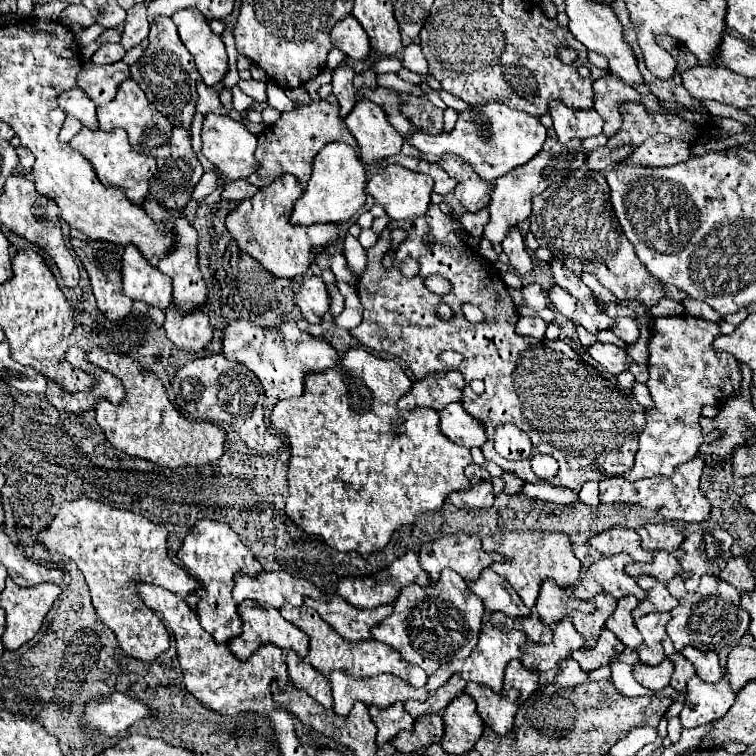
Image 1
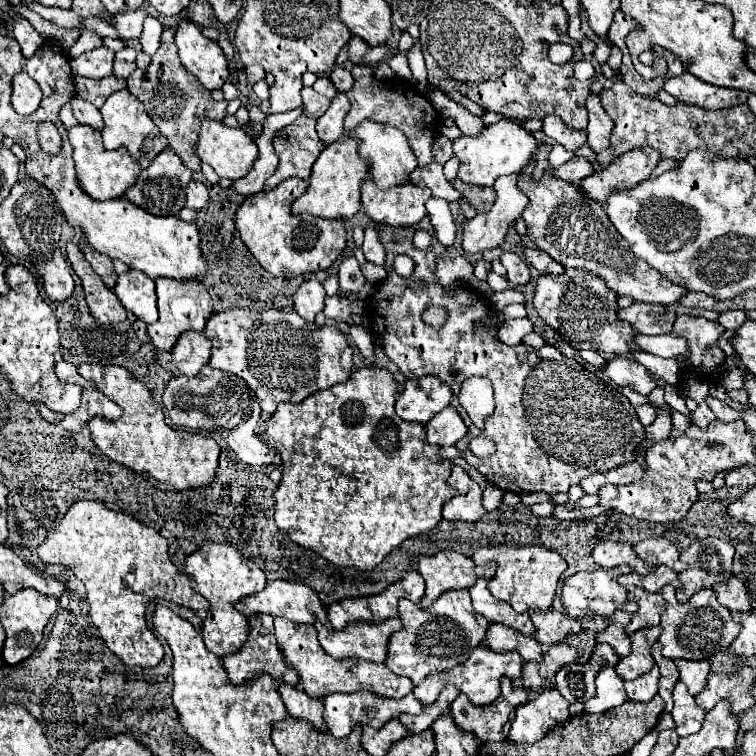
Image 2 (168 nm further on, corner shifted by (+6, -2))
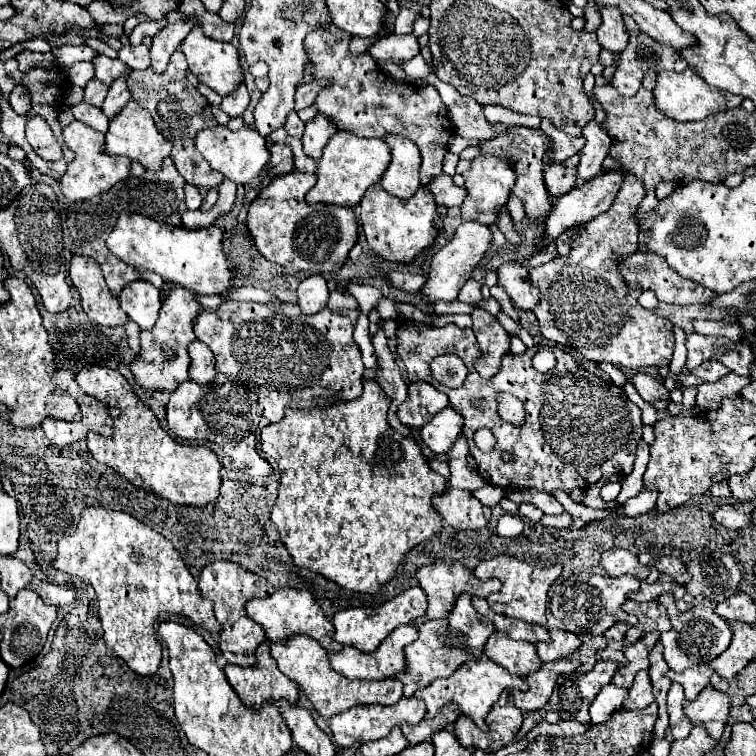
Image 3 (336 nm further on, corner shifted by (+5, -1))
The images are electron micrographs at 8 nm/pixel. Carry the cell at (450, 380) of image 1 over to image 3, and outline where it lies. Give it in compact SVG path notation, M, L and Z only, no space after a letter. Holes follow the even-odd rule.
M416 381L408 387L408 397L398 409L398 417L406 427L426 425L438 411L448 405L448 395L438 391L434 385Z

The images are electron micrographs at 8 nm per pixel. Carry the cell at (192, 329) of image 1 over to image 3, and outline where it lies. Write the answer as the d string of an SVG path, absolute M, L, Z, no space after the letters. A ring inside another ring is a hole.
M200 341L190 343L188 351L190 351L190 357L192 357L190 379L200 383L200 385L210 383L216 377L216 363L214 363L212 351L206 345L202 345Z

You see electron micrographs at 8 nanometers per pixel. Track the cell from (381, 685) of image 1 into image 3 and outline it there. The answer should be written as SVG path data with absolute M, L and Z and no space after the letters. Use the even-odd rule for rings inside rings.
M402 697L396 705L390 705L390 707L384 707L384 705L358 705L358 707L352 707L340 715L334 715L330 719L330 729L332 729L332 735L334 735L334 741L348 749L352 747L356 741L360 743L368 743L368 741L376 741L376 739L382 739L390 733L390 729L394 725L400 725L400 723L420 723L420 719L424 719L426 715L426 705L424 701L416 699L416 697Z

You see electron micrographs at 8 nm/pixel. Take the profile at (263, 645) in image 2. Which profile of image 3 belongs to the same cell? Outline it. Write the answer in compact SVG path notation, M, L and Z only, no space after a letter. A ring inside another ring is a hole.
M260 645L260 649L256 651L256 659L258 665L254 667L224 667L224 673L232 689L238 693L240 701L254 711L258 711L264 703L276 703L280 699L286 699L294 705L298 701L298 687L294 681L278 671L276 661L272 661L270 647Z

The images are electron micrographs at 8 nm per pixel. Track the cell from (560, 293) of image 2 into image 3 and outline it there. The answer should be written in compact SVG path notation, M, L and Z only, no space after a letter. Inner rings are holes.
M624 173L620 191L612 207L594 221L572 233L572 249L566 257L530 269L530 281L540 289L540 301L534 315L544 339L558 345L576 347L582 355L596 363L612 363L626 369L666 367L674 351L672 323L638 305L642 289L626 285L618 271L618 261L636 251L638 225L634 221L636 207L646 197L646 189L632 173Z

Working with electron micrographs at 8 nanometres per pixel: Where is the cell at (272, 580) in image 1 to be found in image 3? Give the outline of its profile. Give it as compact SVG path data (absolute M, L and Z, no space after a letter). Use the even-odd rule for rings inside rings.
M278 589L274 595L266 599L252 599L246 603L246 613L252 621L260 623L266 631L266 637L270 643L280 643L286 641L292 635L308 635L316 639L328 653L340 653L340 647L332 635L334 635L334 625L326 619L322 613L320 605L316 605L314 597L308 591L298 591L298 589Z

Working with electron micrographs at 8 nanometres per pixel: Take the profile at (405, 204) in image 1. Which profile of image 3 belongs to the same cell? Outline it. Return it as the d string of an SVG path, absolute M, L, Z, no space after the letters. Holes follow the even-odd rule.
M376 183L366 191L366 195L360 203L360 223L362 223L364 235L366 235L368 247L370 247L370 251L374 251L374 255L378 255L390 263L410 265L410 263L414 263L416 255L432 249L436 243L436 237L438 237L436 219L438 219L438 211L436 211L434 197L428 189L422 189L422 187L416 191L414 197L398 199L398 197L392 197L390 193L386 193Z

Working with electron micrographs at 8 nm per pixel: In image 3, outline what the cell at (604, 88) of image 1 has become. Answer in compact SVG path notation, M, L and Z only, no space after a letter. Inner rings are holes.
M590 121L582 131L586 145L580 149L580 163L578 163L578 179L590 181L602 171L602 161L610 149L610 137L600 129L596 121Z

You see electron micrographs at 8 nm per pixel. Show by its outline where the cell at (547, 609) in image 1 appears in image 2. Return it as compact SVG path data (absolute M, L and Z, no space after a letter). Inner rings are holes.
M555 608L531 610L529 616L531 616L531 620L533 620L535 628L537 628L535 640L539 644L543 644L543 646L549 646L549 644L565 640L565 636L569 632L579 634L583 630L581 622L577 618L567 618L565 612L559 612Z

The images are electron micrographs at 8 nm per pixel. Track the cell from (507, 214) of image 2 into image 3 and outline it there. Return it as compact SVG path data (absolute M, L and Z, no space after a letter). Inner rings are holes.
M468 221L468 223L462 223L452 241L446 243L444 247L440 247L432 261L430 261L430 273L428 273L428 281L422 285L420 293L422 293L422 299L428 303L428 305L434 305L436 301L454 301L458 291L462 289L462 285L472 277L472 271L476 269L480 257L484 257L484 251L488 249L492 241L492 235L490 235L490 229L476 223L476 221Z

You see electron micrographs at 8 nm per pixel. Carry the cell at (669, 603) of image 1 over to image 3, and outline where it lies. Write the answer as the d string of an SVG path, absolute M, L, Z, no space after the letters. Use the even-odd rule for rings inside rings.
M626 601L622 607L626 613L632 613L638 617L638 623L628 629L626 641L634 643L636 639L644 637L646 633L658 631L664 633L670 629L670 621L666 617L666 609L658 601L648 601L648 603L636 603L636 601Z

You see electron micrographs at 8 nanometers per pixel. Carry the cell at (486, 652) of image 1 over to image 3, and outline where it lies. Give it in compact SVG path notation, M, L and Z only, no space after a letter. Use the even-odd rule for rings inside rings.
M482 657L482 659L478 659L478 661L468 661L468 663L460 665L460 667L456 669L456 673L452 673L450 677L446 677L446 679L436 679L436 681L432 681L428 687L418 689L418 691L414 693L414 697L416 697L416 699L422 699L422 701L426 703L430 717L438 715L438 711L442 709L442 705L454 703L454 705L458 705L460 711L462 711L464 715L468 715L476 725L482 725L484 719L486 719L486 715L488 715L488 711L490 711L492 705L498 701L498 697L500 697L500 693L502 693L504 689L520 689L520 691L524 691L524 689L528 689L528 683L526 683L526 679L522 679L522 677L518 677L518 675L514 677L514 675L510 675L508 671L504 671L500 665L496 665L494 661L488 661L486 657Z

